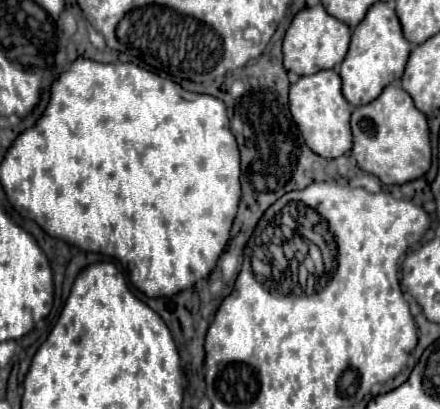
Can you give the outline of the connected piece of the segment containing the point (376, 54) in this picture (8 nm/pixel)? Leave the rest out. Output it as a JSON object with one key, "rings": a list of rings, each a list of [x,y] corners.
{"rings":[[[385,2],[373,4],[363,22],[353,30],[349,52],[341,64],[343,96],[347,102],[351,106],[365,106],[367,102],[373,102],[385,86],[397,84],[403,76],[403,66],[407,66],[407,54],[411,54],[411,44],[403,38],[393,6]]]}

